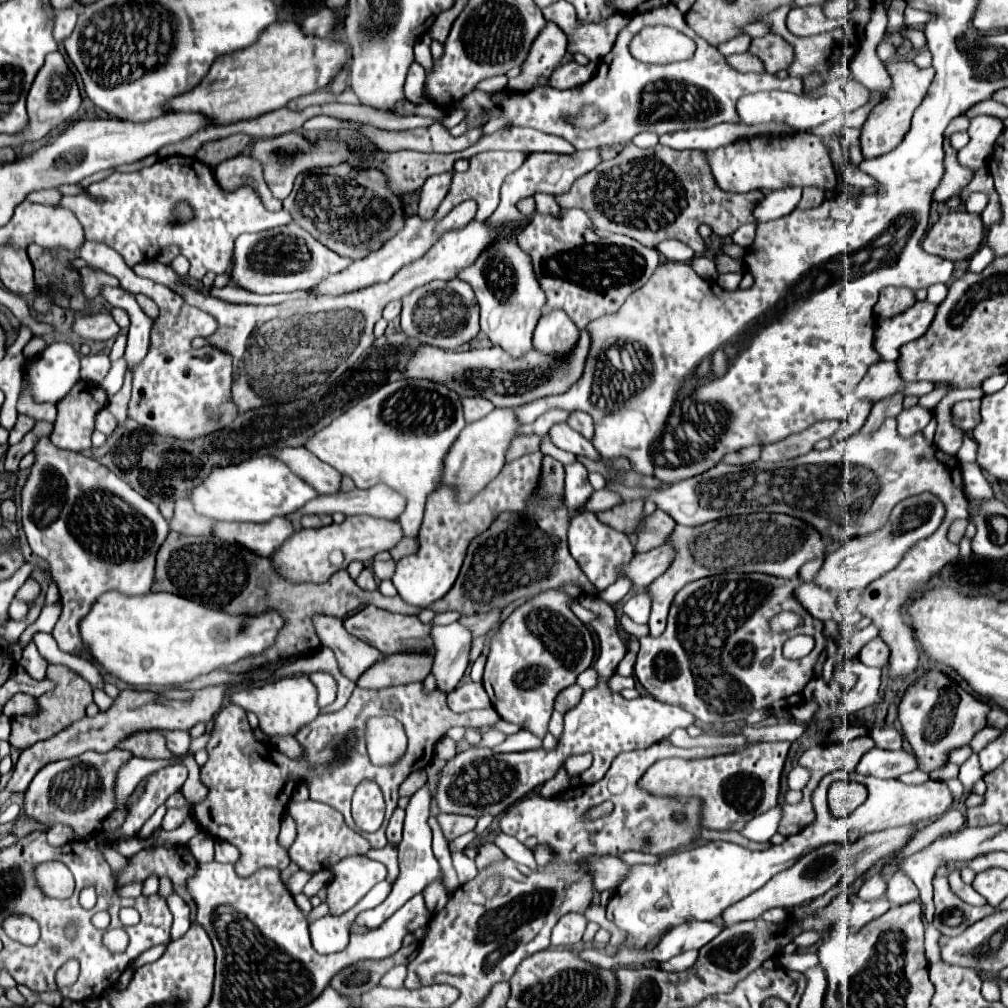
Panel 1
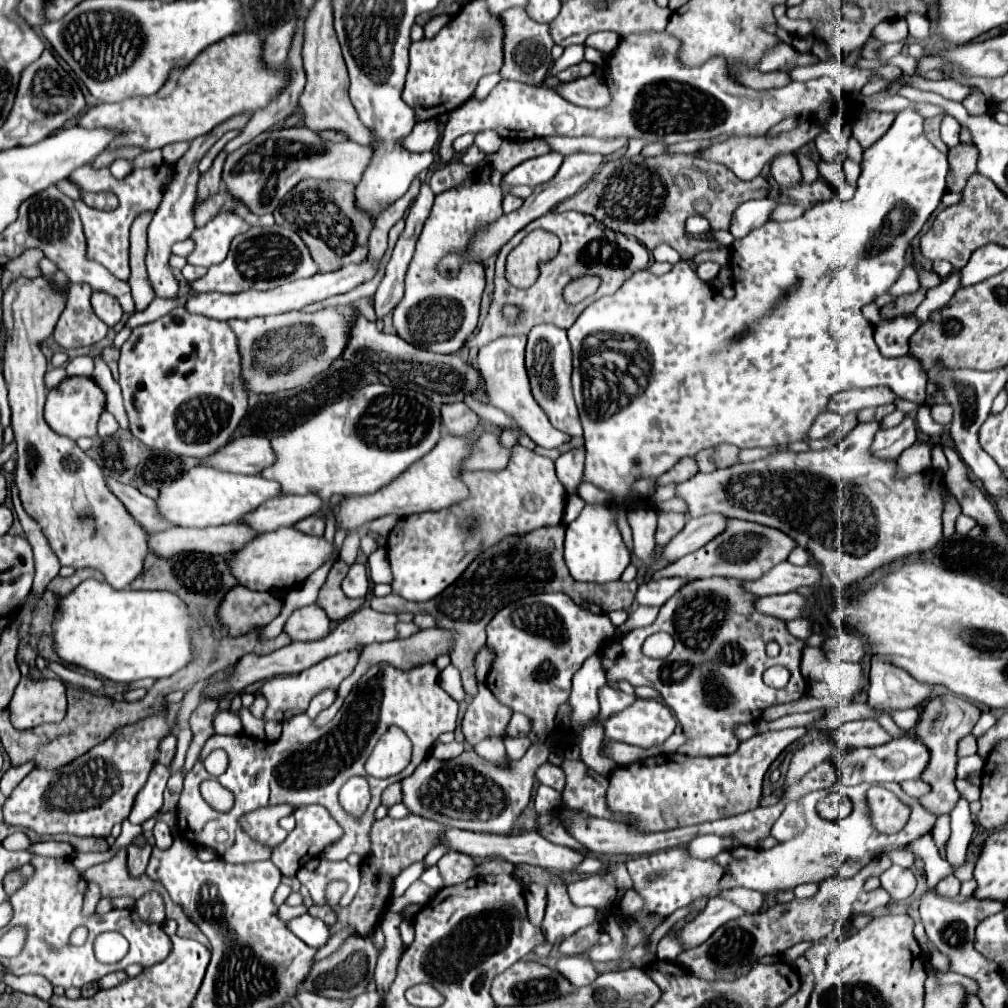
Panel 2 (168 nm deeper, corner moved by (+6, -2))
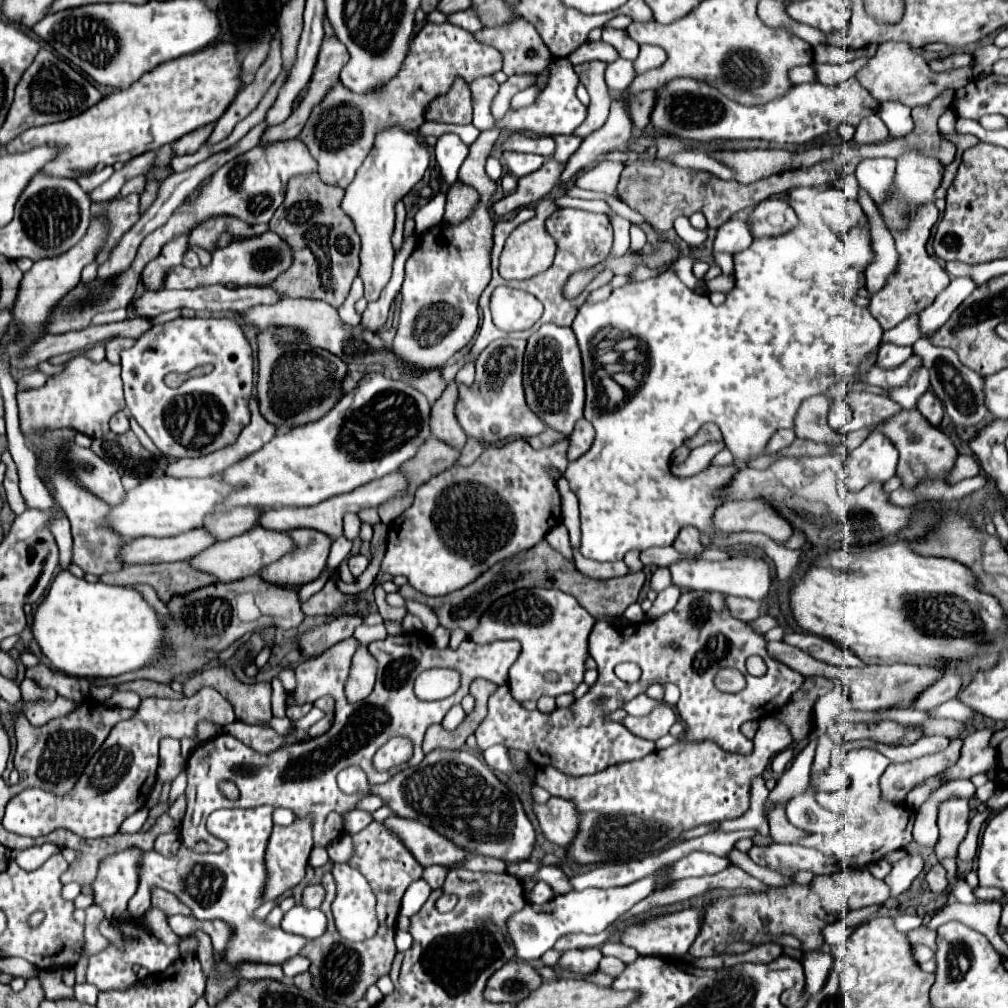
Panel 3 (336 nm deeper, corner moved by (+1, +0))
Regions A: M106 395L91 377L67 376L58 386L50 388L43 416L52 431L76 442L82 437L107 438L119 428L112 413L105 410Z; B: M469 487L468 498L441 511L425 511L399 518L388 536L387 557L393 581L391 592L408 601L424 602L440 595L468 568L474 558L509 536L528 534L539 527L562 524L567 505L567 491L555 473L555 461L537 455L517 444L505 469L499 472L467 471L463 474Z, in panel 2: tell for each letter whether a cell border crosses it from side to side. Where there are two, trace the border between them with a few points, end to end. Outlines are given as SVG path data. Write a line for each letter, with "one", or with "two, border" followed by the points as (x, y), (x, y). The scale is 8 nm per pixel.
A: two, border (105, 410), (98, 417), (96, 423), (96, 434), (98, 436)
B: one

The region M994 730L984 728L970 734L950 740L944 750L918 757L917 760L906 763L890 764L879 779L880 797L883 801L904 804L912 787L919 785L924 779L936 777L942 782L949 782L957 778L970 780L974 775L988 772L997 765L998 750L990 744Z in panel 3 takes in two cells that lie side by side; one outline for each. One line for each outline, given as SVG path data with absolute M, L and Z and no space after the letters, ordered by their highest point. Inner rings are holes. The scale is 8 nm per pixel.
M984 728L970 734L963 735L963 745L958 761L936 774L942 782L949 782L957 778L970 780L974 775L988 772L997 765L998 750L990 744L994 730Z
M963 737L950 740L944 750L918 757L906 763L890 764L879 779L880 797L883 801L904 804L912 787L924 779L935 777L958 761Z

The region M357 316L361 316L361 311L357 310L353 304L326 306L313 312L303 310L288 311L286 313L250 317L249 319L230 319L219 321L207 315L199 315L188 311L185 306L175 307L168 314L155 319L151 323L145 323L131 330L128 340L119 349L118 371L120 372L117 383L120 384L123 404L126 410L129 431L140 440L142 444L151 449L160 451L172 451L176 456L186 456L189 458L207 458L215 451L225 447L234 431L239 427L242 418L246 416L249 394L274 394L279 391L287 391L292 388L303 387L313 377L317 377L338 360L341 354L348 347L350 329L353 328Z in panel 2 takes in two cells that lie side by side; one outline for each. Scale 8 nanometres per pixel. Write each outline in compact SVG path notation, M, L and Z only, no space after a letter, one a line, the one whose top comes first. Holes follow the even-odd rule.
M353 304L326 306L313 312L303 310L227 320L237 337L240 378L248 394L274 394L303 387L338 360L348 347L350 329L361 311Z
M185 306L175 307L168 314L155 319L151 323L145 323L131 330L128 340L125 341L119 349L118 371L120 372L117 383L120 384L123 404L126 410L129 431L140 440L142 444L151 447L151 449L160 449L160 451L172 451L176 456L186 456L189 458L207 458L215 451L225 447L227 441L231 438L234 431L239 427L242 418L246 416L249 394L244 389L240 378L240 355L237 349L237 337L227 321L212 319L207 315L199 315L188 311Z

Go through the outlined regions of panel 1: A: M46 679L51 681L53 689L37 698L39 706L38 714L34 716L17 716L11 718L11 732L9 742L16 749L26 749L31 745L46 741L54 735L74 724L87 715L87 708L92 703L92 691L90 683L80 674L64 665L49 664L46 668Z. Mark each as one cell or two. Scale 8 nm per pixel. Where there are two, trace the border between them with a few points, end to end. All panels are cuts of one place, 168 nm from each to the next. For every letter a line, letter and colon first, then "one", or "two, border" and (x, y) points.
A: one

